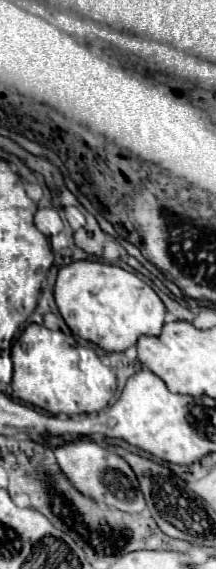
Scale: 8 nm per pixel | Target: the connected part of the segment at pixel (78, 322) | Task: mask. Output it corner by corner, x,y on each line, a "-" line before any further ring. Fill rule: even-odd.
79,260
63,266
57,274
55,302
75,336
107,352
125,352
137,344
139,336
157,336
167,312
151,286
123,268
99,260

